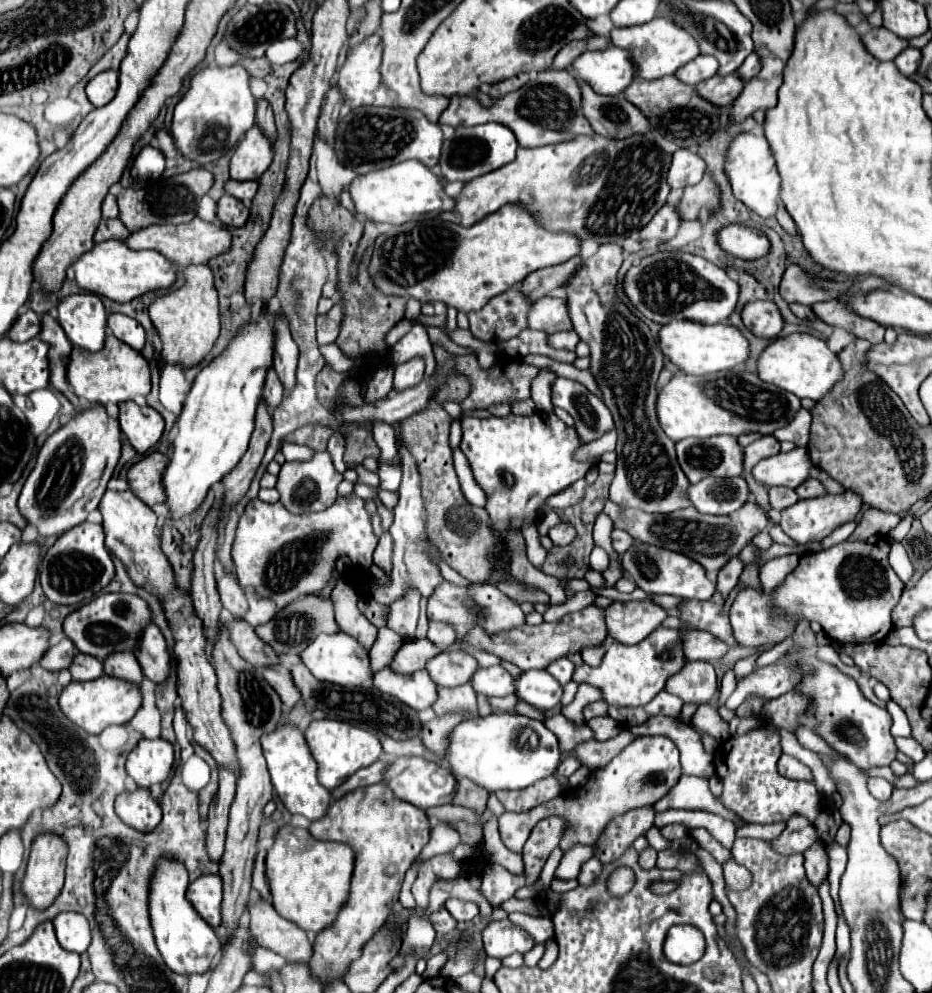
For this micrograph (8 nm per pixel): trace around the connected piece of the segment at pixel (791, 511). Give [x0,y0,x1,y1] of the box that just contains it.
[781,491,861,543]

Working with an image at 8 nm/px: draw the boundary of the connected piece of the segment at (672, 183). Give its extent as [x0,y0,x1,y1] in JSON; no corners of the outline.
[669,149,705,189]

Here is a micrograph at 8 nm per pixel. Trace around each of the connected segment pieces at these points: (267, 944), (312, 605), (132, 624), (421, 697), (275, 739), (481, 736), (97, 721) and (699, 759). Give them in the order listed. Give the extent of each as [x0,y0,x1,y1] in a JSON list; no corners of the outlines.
[[249,899,313,963],[255,595,339,655],[63,593,153,661],[373,669,437,711],[261,725,331,821],[447,713,559,791],[59,675,141,735],[631,717,713,777]]

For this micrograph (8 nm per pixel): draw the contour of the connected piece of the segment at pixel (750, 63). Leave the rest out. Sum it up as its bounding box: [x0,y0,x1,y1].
[737,51,761,79]

